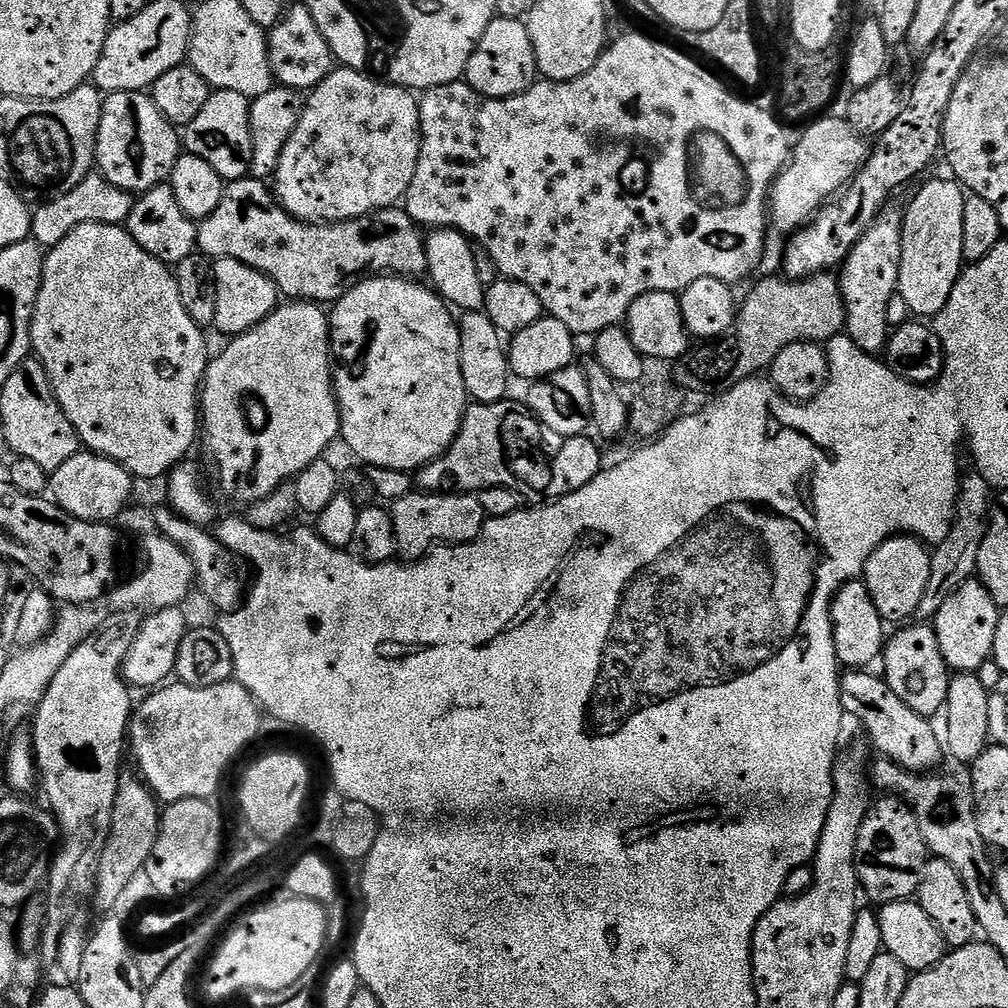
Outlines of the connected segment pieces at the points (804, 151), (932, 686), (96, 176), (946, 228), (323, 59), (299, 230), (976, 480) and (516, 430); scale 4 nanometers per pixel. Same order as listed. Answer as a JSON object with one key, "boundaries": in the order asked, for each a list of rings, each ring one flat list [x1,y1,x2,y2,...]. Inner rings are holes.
{"boundaries":[[[847,119,819,120,807,125,808,133,795,145,788,167,780,173,770,197,771,223,786,234,803,228,825,204,843,193,868,159,870,148,864,145,865,137]],[[909,623,901,632,896,632,887,637,882,653,882,665,884,664,883,679,887,680,890,690,910,706,918,714,932,718,943,713,950,669,948,663,942,658,942,650,938,646,936,629,931,623]],[[93,170,88,173,74,190,61,192,59,196,51,197,39,209,38,207,32,214,32,234,31,239,38,243,51,246,62,242,66,234,78,230,78,226,87,224,119,224,127,225,132,208,134,205,133,193,122,190,114,186,106,177,101,176,99,171]],[[925,179,902,222,904,244,898,295,906,298,908,311,916,318,937,316,942,306,946,306,966,264,962,242,968,196,955,179,947,179]],[[302,2,293,3,284,13,284,19,271,29,268,56,271,58,275,79,283,87,297,90,316,89,334,67,332,47,326,42,322,30,318,30,310,10]],[[255,178,233,180,225,187,218,210,199,221,196,242,205,257,216,260,240,260,246,266,266,274,276,283,279,295,292,302,315,302,331,305,342,299,355,284,369,276,395,274,405,278,420,278,428,271,428,246,421,225,403,207,393,206,371,212,362,220,340,220,336,224,310,224,298,220,280,205,273,189]],[[971,475,963,477,960,495,956,497,956,511,952,517,952,526,948,530,948,537,941,540,935,551,931,553,932,573,930,574,928,589,920,603,919,615,921,617,935,617,944,599,975,573,976,550,986,531,990,507,990,485,983,476]],[[512,398,496,404,469,403,456,441,437,460,425,464,415,473,415,487,422,492,441,494,479,494,487,488,502,488,502,482,508,478,502,462,502,446,522,446,524,415,526,418,533,416,527,403,515,404]]]}

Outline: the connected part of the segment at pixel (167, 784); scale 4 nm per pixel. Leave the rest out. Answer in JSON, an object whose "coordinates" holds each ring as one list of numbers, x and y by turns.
{"coordinates":[[172,682,167,686,161,686,148,696,144,701,135,705,131,720,128,721,127,739,130,741,130,756,136,759,135,767,138,769,139,775,142,777,145,784,152,791,153,796,157,801,163,802,165,805,173,804,179,800,208,800,216,792,216,783,224,776,224,771,228,768,228,763,255,738,260,732,260,716,262,717,262,709,257,704,252,693,248,692,235,682,226,684,215,684,214,686,206,686,205,688,195,688,183,682]]}

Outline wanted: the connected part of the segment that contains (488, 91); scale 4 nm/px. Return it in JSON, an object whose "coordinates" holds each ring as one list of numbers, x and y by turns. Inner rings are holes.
{"coordinates":[[497,15,486,26,486,34,478,42,468,63,466,83,482,96,490,100,505,100,522,94,537,83,538,69,534,46,528,33,528,25,523,19,511,20,509,16]]}

